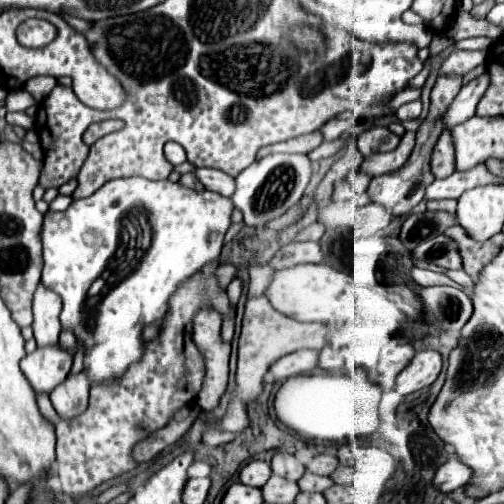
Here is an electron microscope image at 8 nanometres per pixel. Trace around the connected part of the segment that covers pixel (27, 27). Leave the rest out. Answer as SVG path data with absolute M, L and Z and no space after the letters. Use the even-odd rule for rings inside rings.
M30 18L22 22L16 30L18 42L29 48L44 48L56 38L56 34L58 34L56 26L52 26L46 20L38 20L38 18Z

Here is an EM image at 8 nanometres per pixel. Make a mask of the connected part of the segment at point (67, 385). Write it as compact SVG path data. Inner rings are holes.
M84 372L70 374L64 384L58 384L50 392L50 400L60 418L74 418L88 408L88 378Z

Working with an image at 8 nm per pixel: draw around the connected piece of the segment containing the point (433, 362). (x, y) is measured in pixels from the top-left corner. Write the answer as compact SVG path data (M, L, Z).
M436 350L416 352L408 366L396 376L394 390L402 396L430 386L442 370L442 358Z

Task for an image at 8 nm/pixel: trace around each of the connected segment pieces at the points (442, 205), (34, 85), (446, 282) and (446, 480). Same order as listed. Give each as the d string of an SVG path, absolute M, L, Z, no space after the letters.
M428 200L428 210L448 210L450 214L456 213L457 200Z
M36 76L36 78L30 78L24 84L24 90L28 90L38 102L42 102L48 96L48 92L52 92L54 86L56 86L54 78L50 78L50 76Z
M420 268L412 270L412 278L422 288L426 288L426 286L454 286L454 282L448 276L438 274L438 272L430 272L430 270L420 270Z
M450 458L442 466L438 466L438 470L432 478L432 486L446 494L446 492L452 492L456 488L462 488L470 480L470 476L472 476L472 472L468 466L464 466L456 458Z

